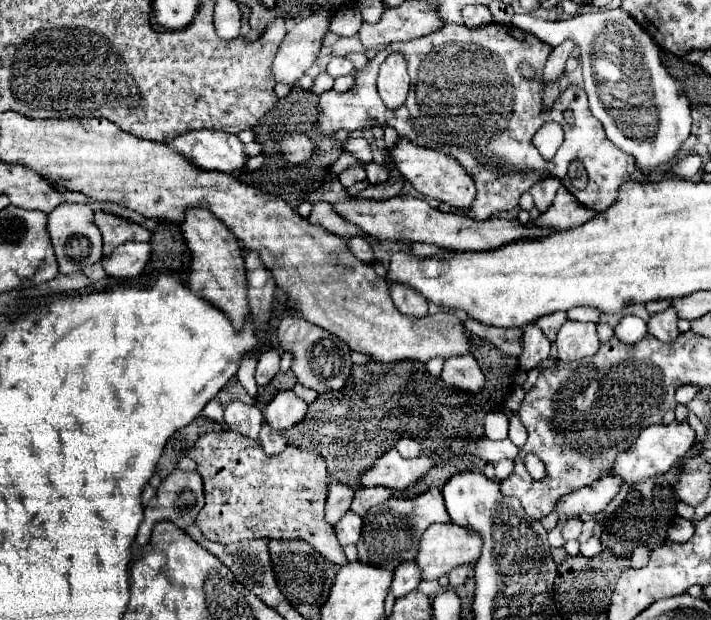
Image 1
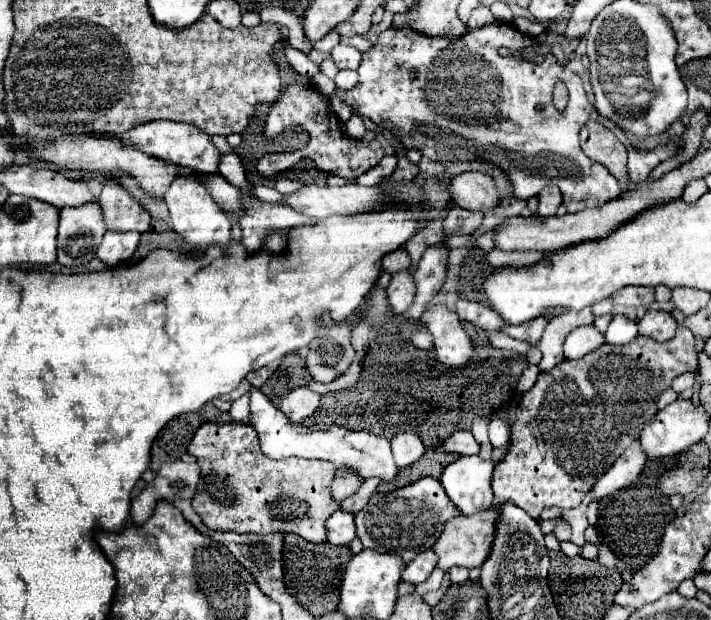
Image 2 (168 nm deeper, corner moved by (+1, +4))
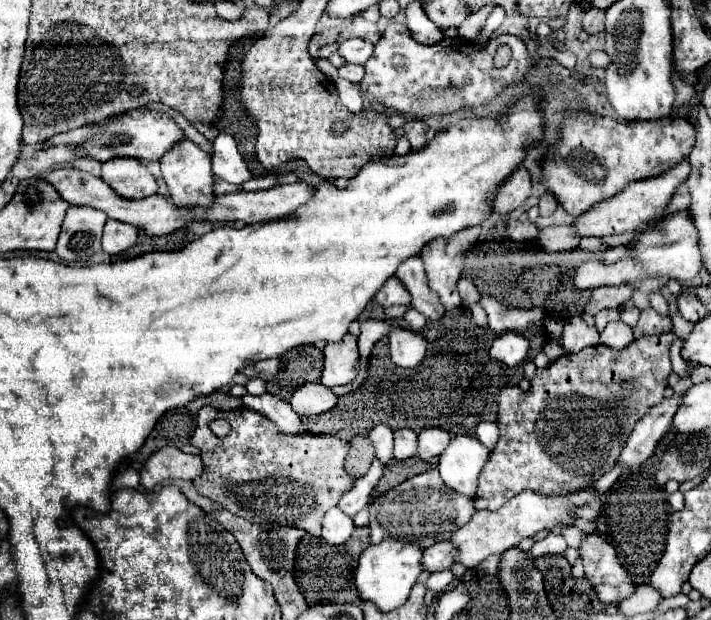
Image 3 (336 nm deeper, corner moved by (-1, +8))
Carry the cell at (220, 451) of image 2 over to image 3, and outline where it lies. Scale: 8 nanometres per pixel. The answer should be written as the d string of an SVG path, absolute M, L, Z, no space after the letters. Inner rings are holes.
M204 406L198 412L198 428L192 436L192 444L200 448L200 456L204 462L204 472L196 478L194 486L200 494L212 498L214 502L222 504L230 512L256 522L256 524L282 524L282 526L296 526L312 536L320 536L320 524L328 508L338 504L338 498L348 492L358 476L352 476L344 468L344 458L348 454L348 444L332 434L278 434L276 424L270 418L250 410L216 410L212 406ZM214 418L224 418L230 422L232 432L224 438L218 438L208 428L208 422Z

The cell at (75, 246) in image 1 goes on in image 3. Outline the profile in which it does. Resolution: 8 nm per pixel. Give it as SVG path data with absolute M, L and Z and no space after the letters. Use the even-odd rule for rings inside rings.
M70 206L62 224L62 232L56 244L56 254L70 262L80 264L90 260L102 250L100 238L108 216L90 206Z

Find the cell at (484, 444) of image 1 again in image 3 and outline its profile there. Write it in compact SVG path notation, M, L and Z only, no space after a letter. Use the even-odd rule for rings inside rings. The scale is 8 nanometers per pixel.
M430 428L430 430L422 430L418 434L418 452L416 456L422 458L424 462L436 458L442 454L442 450L448 448L450 442L450 434L446 430L438 430L438 428Z

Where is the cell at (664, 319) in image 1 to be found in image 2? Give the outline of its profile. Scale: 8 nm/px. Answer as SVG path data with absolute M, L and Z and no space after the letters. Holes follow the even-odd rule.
M650 310L642 320L638 320L638 328L640 328L640 334L650 336L658 342L666 342L676 334L678 324L670 312Z

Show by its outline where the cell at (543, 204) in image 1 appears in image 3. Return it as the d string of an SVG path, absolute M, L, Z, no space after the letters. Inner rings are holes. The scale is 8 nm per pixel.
M552 194L542 196L542 198L540 198L540 204L538 204L540 216L550 216L550 214L556 210L556 206L558 206L558 202L556 202L556 198L554 198Z

